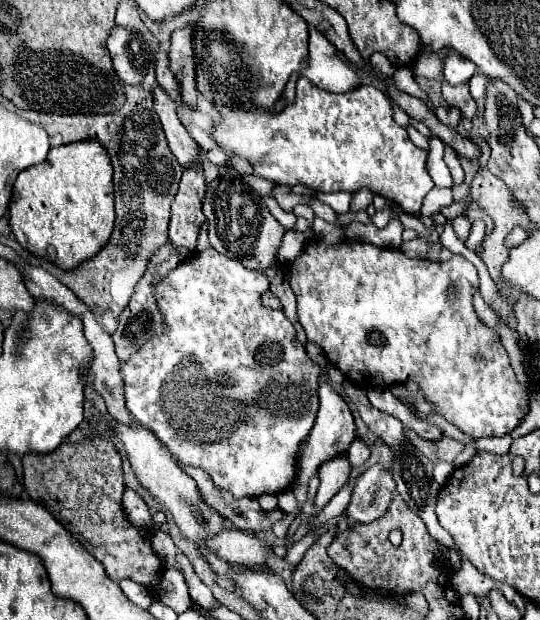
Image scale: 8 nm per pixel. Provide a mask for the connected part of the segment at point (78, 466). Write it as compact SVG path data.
M100 438L80 444L62 442L58 450L46 456L24 456L22 464L24 486L30 498L44 506L96 560L100 560L112 580L119 582L130 578L156 590L162 576L162 562L150 542L152 530L138 528L124 516L122 462L110 442Z

